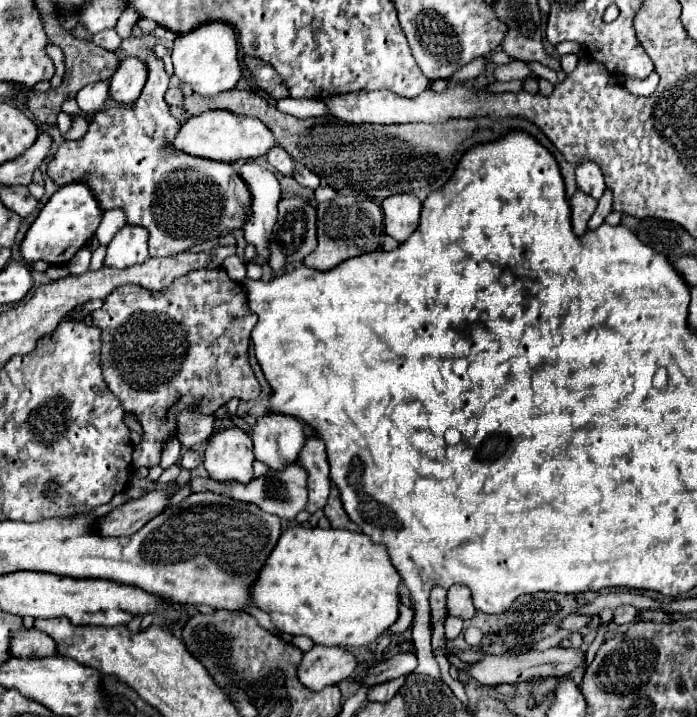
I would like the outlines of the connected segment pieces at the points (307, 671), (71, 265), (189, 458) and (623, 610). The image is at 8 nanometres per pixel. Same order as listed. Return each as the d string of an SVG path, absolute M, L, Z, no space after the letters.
M314 646L312 650L304 652L296 672L298 680L306 688L316 692L346 680L356 670L356 666L358 666L356 658L342 648Z
M82 248L80 252L76 252L76 256L68 262L68 270L72 272L72 274L84 274L88 268L90 268L90 256L92 256L92 252L90 252L90 248Z
M186 450L186 452L182 454L182 458L180 458L180 466L186 468L186 470L194 470L194 468L198 468L200 464L202 464L202 458L200 458L200 454L194 452L194 450Z
M620 606L620 608L614 610L614 616L612 616L612 620L616 624L632 624L634 618L636 618L636 608L634 606Z

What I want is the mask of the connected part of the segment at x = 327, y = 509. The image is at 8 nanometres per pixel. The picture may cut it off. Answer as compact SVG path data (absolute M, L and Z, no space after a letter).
M332 486L330 490L330 496L328 496L328 502L324 506L324 516L330 520L330 524L334 528L346 528L350 532L360 532L360 528L356 524L352 524L352 520L348 518L348 514L344 512L342 508L342 502L340 502L340 494L338 490Z

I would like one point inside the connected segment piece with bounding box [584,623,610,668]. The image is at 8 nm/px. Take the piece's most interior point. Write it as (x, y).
(599, 640)

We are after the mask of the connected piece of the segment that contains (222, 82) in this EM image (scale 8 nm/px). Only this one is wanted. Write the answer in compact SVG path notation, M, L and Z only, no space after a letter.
M202 24L188 34L178 34L172 48L172 62L174 76L180 78L180 82L190 84L200 96L214 96L218 92L232 90L240 80L236 34L228 28L228 24Z

